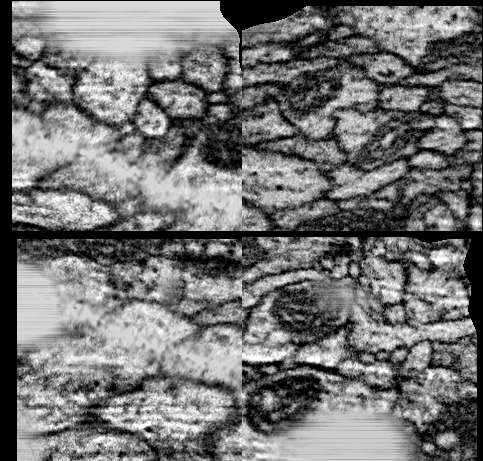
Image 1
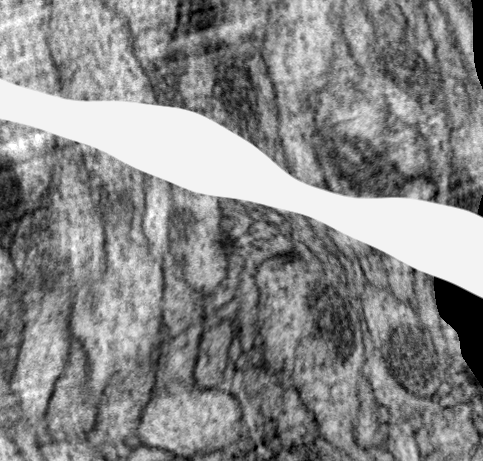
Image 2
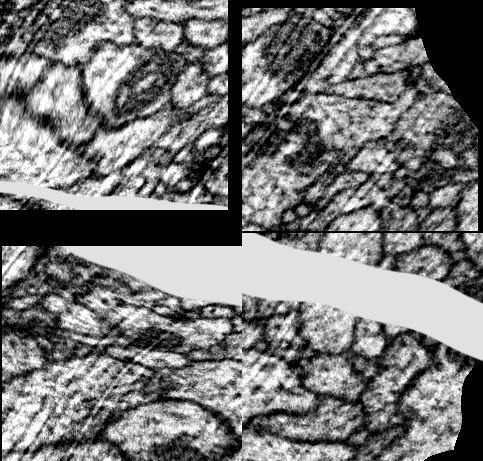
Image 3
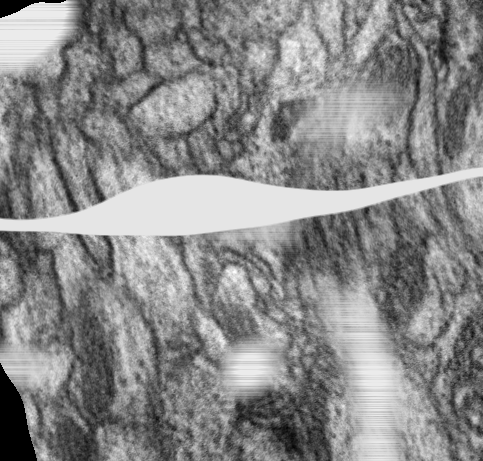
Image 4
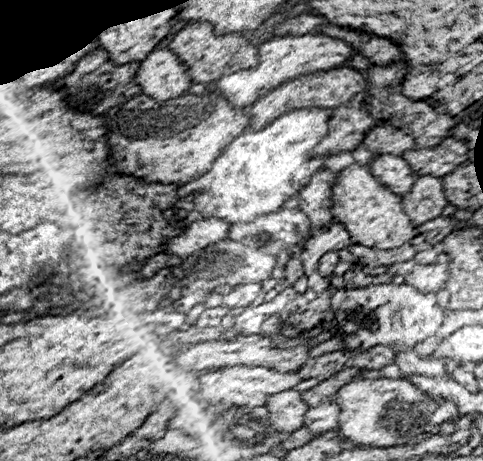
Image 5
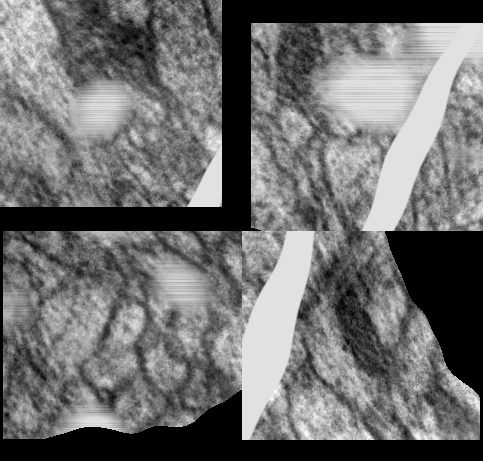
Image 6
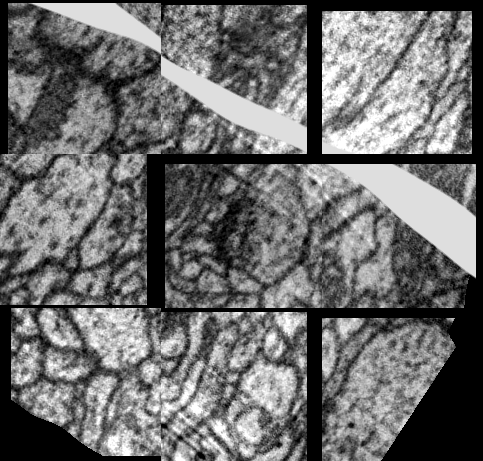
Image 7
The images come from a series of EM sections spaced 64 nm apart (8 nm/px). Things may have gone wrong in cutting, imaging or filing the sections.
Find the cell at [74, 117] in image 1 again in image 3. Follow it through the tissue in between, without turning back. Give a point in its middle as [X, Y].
[335, 376]

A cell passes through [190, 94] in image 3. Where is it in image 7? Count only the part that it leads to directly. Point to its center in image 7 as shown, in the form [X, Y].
[288, 318]

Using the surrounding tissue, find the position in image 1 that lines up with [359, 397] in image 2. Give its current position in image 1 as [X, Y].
[356, 373]

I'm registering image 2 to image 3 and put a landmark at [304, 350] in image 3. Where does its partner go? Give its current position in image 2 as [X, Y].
[149, 398]

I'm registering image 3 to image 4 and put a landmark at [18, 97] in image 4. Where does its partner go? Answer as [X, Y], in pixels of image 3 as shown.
[413, 434]

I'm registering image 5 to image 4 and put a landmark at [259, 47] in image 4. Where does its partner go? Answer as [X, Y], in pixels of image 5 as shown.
[428, 274]

